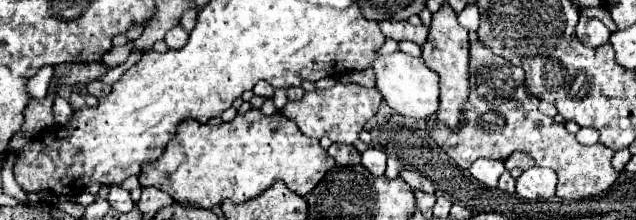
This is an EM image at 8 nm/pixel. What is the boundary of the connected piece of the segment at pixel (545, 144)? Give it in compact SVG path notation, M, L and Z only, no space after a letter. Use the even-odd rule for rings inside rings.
M478 41L470 45L470 97L464 105L464 123L460 127L458 133L446 133L446 127L436 127L436 123L432 123L432 119L428 119L428 129L434 137L434 141L462 167L468 169L476 159L480 157L488 157L488 159L508 159L514 151L524 151L528 153L536 165L540 167L550 167L556 171L558 175L558 183L560 183L560 199L586 199L586 197L594 197L600 195L602 191L606 191L616 179L618 179L618 171L612 167L612 155L614 151L604 147L602 143L594 143L594 145L580 145L574 135L570 135L566 131L566 127L562 123L556 123L552 117L546 117L538 111L538 99L532 97L524 85L524 71L512 63L508 63L506 59L494 55L488 47L480 45Z

